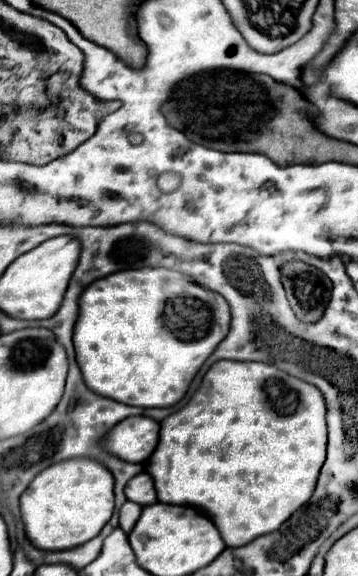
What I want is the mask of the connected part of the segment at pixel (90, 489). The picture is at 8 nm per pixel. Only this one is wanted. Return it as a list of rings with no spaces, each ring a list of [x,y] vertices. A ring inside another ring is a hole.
[[[93,458],[65,460],[39,472],[21,496],[25,534],[31,544],[41,550],[69,550],[95,538],[113,514],[113,484],[113,474]]]

